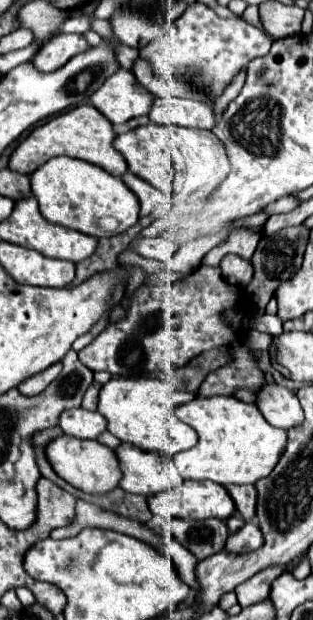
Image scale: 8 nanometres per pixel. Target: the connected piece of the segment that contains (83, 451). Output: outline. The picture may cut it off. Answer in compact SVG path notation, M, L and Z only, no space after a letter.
M62 435L46 447L46 455L50 457L50 465L54 467L54 471L64 481L68 481L70 485L74 485L76 489L80 489L84 493L92 493L92 495L110 493L112 489L118 487L118 483L122 479L120 461L118 461L114 449L110 449L98 441L82 441L82 439Z

